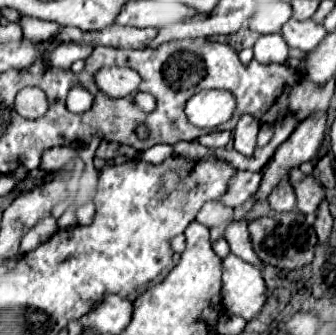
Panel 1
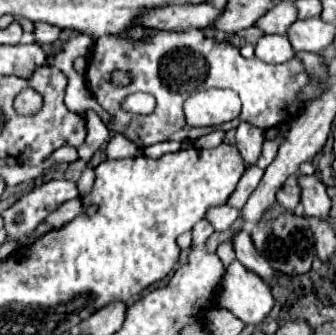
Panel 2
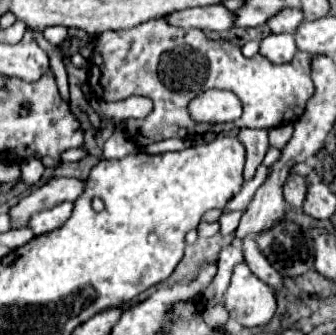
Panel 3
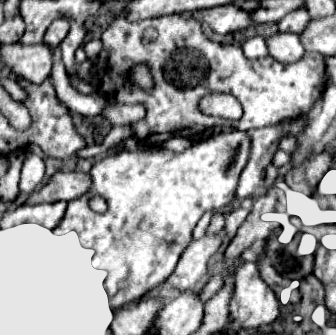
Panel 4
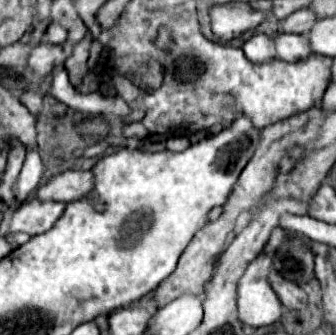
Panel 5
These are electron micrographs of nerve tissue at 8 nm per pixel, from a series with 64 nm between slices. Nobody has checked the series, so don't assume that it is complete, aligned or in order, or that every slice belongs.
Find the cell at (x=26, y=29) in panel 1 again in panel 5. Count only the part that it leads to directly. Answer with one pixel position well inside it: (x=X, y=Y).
(x=57, y=34)

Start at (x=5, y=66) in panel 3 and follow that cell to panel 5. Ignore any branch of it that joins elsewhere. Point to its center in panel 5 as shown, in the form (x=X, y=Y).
(x=45, y=58)

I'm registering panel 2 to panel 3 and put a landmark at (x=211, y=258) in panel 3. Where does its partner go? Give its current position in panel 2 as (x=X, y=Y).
(x=211, y=258)

